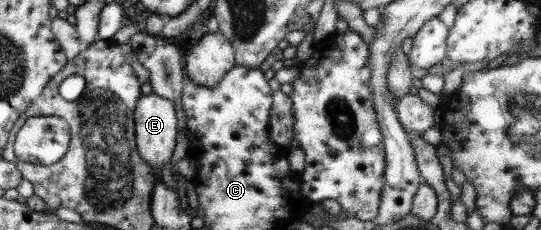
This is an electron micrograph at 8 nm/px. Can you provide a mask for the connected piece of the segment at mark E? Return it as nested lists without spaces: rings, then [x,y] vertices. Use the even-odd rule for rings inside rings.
[[[153,92],[138,97],[133,108],[134,141],[139,159],[151,167],[151,171],[160,172],[165,163],[169,162],[175,147],[177,135],[177,117],[173,104],[168,99],[163,99]]]

